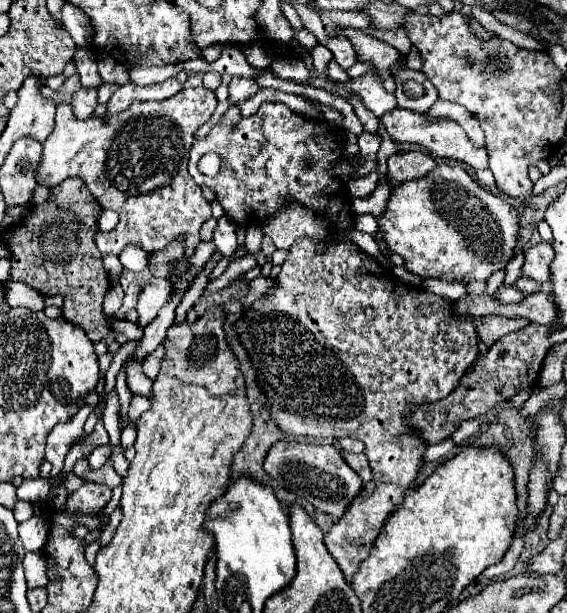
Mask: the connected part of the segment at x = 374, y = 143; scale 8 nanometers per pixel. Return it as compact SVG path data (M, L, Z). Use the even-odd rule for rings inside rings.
M361 133L359 135L359 149L361 149L361 159L363 163L373 163L373 157L377 157L381 137L371 135L371 133Z

